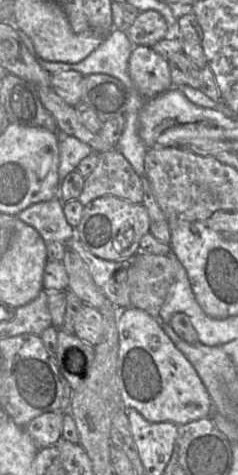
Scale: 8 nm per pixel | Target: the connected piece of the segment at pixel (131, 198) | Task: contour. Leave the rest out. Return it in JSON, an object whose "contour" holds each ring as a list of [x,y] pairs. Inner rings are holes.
{"contour":[[[115,148],[100,154],[97,166],[85,178],[83,190],[77,201],[85,206],[105,196],[116,197],[135,204],[143,202],[142,177]]]}

